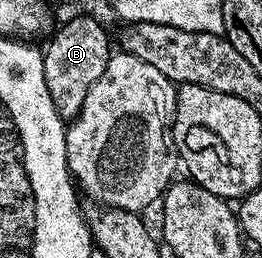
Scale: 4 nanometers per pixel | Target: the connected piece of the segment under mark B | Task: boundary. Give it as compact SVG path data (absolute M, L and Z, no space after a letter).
M71 18L59 31L57 30L50 35L51 43L43 50L45 84L49 88L49 96L53 96L53 108L57 108L63 119L70 120L81 112L81 104L85 104L85 96L89 96L89 88L93 88L93 84L101 80L101 72L105 72L113 53L113 42L112 39L111 42L107 39L106 28L95 18Z

